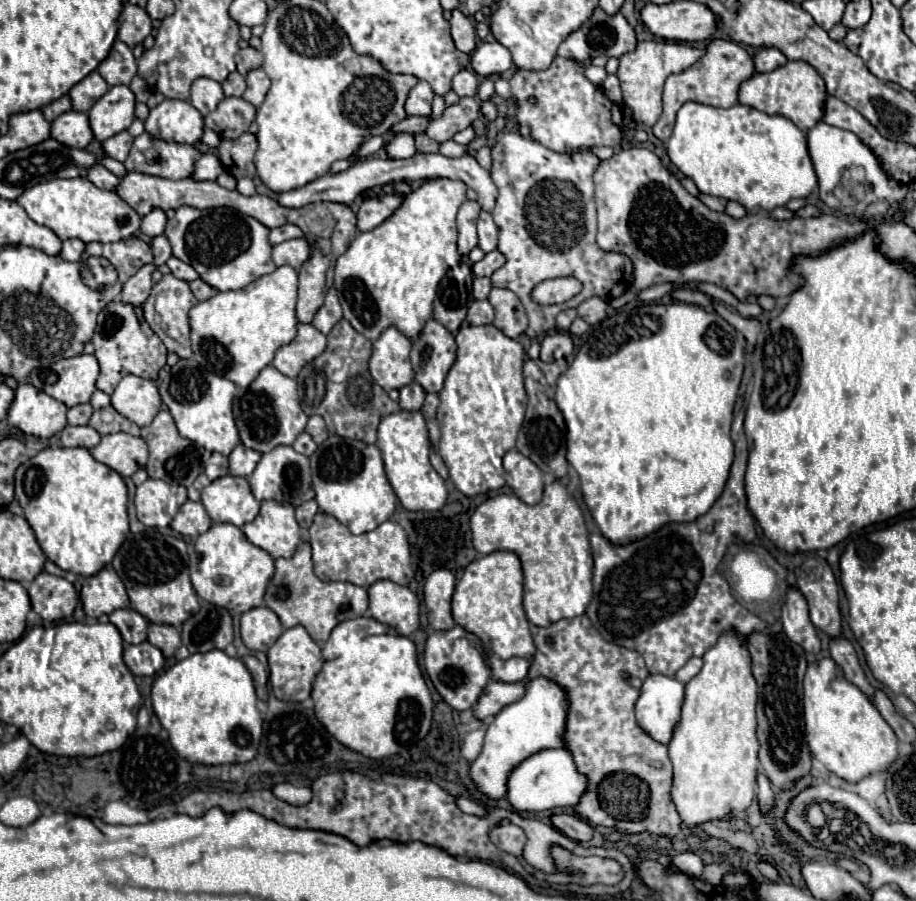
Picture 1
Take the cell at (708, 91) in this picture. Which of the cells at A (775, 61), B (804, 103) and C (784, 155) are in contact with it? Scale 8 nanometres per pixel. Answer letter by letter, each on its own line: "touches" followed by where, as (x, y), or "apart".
A: touches (753, 65)
B: touches (742, 82)
C: touches (702, 104)

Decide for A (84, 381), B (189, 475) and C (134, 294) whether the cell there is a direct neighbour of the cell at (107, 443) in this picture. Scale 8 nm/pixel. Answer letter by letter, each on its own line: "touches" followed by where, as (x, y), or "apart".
A: apart
B: touches (143, 439)
C: apart

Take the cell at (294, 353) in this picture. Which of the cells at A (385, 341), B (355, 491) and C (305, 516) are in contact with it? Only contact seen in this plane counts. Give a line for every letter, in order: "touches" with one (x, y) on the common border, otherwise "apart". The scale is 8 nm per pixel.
A: apart
B: apart
C: apart

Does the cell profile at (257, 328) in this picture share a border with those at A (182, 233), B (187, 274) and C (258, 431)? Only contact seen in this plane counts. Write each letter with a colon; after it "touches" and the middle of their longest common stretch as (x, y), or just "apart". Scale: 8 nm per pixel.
A: touches (248, 283)
B: apart
C: touches (254, 379)

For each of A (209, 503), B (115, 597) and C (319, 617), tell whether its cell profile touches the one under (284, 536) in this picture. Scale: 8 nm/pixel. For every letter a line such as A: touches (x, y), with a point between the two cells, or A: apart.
A: touches (254, 517)
B: apart
C: touches (292, 555)

